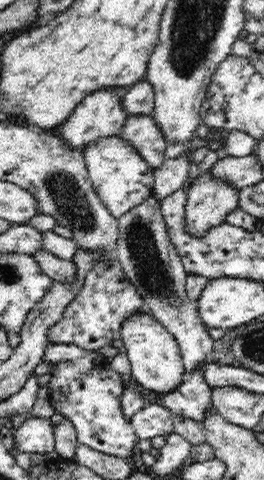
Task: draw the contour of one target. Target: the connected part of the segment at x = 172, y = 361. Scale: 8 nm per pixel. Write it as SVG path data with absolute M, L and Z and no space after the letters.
M151 314L130 318L122 326L120 337L123 347L126 348L125 355L129 358L133 378L151 394L169 394L187 377L176 339Z

